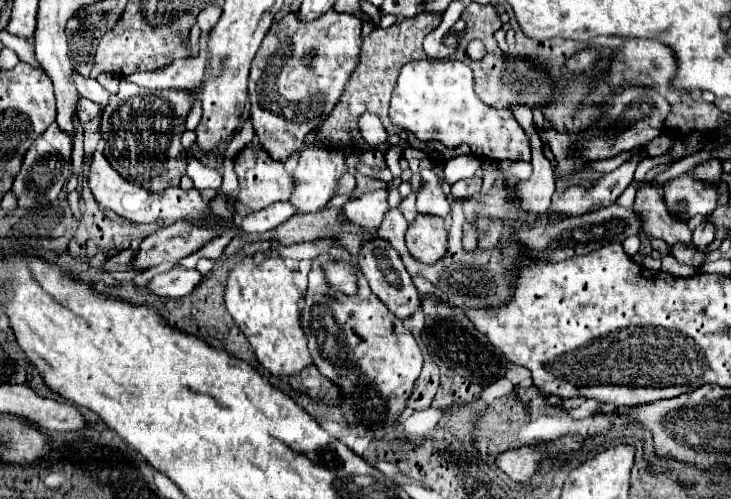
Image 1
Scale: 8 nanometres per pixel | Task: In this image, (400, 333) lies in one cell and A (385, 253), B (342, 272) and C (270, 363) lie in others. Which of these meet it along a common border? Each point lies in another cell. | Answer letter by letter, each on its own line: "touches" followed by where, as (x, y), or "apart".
A: touches (378, 297)
B: touches (339, 289)
C: touches (306, 339)

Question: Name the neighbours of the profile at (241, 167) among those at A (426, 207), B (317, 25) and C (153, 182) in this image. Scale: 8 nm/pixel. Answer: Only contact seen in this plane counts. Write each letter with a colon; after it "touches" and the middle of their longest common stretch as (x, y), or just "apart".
A: apart
B: touches (268, 153)
C: apart

